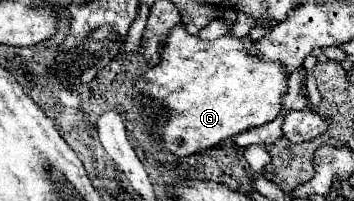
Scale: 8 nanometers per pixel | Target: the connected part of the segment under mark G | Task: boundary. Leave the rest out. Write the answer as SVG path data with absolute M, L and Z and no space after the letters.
M182 23L172 29L172 35L168 35L168 43L162 51L162 61L136 81L136 93L158 99L160 109L166 107L166 119L152 129L152 133L162 137L164 149L180 157L192 155L278 117L282 111L282 97L288 93L288 75L282 63L262 61L258 55L252 55L252 47L256 47L256 41L250 37L234 37L228 33L224 37L206 41L198 35L190 35Z

